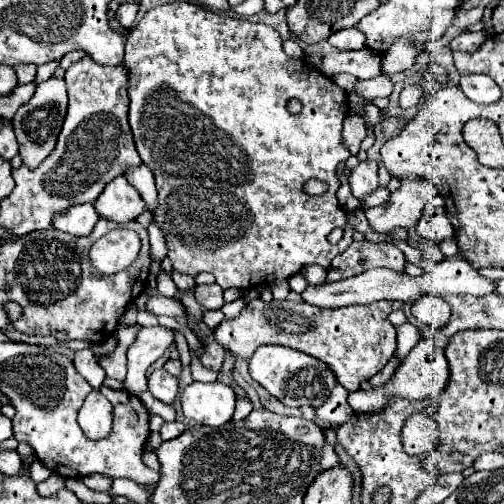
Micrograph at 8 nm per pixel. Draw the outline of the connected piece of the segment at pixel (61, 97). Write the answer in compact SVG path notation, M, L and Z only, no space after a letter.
M52 76L46 82L38 84L30 102L20 106L16 116L12 118L14 132L16 132L16 138L18 138L18 144L20 144L20 156L30 170L36 168L56 146L56 138L60 134L60 128L62 128L62 122L64 122L64 116L66 116L66 108L68 108L66 84L64 84L62 78Z

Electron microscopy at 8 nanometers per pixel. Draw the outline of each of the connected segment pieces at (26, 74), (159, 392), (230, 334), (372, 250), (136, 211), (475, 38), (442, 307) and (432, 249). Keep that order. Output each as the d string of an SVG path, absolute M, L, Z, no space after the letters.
M26 64L26 66L14 66L14 70L16 70L16 76L18 76L18 82L20 84L28 84L28 82L32 82L34 80L34 76L36 76L36 66L34 64Z
M154 370L148 376L148 390L152 392L154 398L158 398L166 404L172 404L178 394L178 380L172 374L168 374L166 370Z
M254 300L234 320L224 320L216 330L214 338L232 354L250 358L252 352L262 344L280 344L310 354L334 372L336 382L348 392L356 392L362 382L378 374L394 356L396 350L396 328L390 324L388 314L402 308L404 302L380 300L368 306L342 306L342 308L318 308L306 302L290 300Z
M352 242L342 254L332 260L332 266L328 268L328 282L352 278L358 272L366 272L374 266L384 266L402 272L404 264L406 258L394 242Z
M118 176L116 180L112 180L112 184L104 188L104 192L100 194L100 200L96 200L94 206L102 218L118 224L136 220L146 208L138 190L130 186L124 176Z
M482 31L479 32L462 32L451 41L449 47L452 51L475 52L483 42L486 36Z
M432 294L432 296L422 296L412 304L412 314L416 318L424 318L424 324L432 330L440 330L448 324L450 318L450 304Z
M409 240L409 244L422 251L423 256L427 259L432 259L435 261L441 261L444 259L443 254L441 253L439 246L436 243L428 243L428 242L415 242Z

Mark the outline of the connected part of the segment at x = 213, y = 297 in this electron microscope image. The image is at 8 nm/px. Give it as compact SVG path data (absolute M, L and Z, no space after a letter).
M214 282L214 284L202 284L196 286L196 300L204 310L220 310L224 306L222 300L222 288Z

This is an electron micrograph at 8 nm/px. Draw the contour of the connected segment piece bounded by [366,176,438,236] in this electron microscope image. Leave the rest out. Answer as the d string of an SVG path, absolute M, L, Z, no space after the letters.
M408 176L400 180L400 188L390 194L388 202L366 210L366 218L374 232L390 236L394 228L412 228L420 220L420 212L426 202L436 196L438 190L422 176Z

